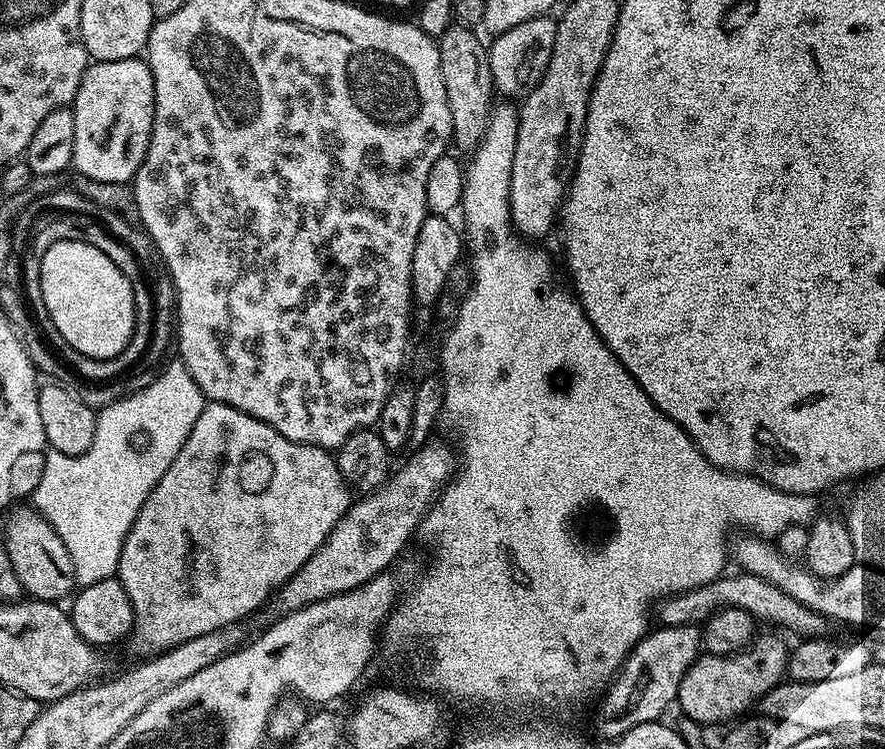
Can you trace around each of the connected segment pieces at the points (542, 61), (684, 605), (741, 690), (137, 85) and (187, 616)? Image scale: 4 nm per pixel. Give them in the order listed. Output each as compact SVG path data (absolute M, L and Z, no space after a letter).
M551 15L535 16L526 22L518 22L510 30L499 33L488 48L490 74L497 93L504 96L523 98L532 91L533 86L542 78L550 62L556 37L556 20Z
M741 571L739 575L725 574L704 588L695 588L689 592L680 592L677 596L664 597L658 604L658 608L660 608L659 623L664 626L669 624L674 626L686 626L687 624L700 626L718 610L737 608L738 610L746 610L746 614L753 616L757 622L764 623L765 620L768 624L777 624L778 627L793 632L796 638L820 638L827 633L824 631L830 627L828 617L820 616L814 610L802 606L802 602L790 598L790 594L778 590L778 586L774 586L754 574Z
M760 634L747 648L733 656L701 655L690 666L690 670L686 670L682 686L678 686L676 704L685 712L683 715L697 726L727 725L743 717L751 704L753 707L771 688L785 679L789 651L789 645L784 645L778 637Z
M147 59L98 60L89 63L87 70L84 71L82 82L78 86L76 99L72 101L70 107L74 114L74 154L72 155L71 167L73 169L77 168L84 180L127 185L135 177L136 171L142 166L142 162L146 158L146 150L150 146L150 134L152 133L152 123L154 122L154 74L150 70Z
M205 403L202 414L198 414L198 422L194 422L194 430L190 430L190 438L186 438L182 450L178 450L178 458L170 462L170 470L162 474L158 486L154 486L146 502L142 502L138 518L134 518L134 526L130 526L130 534L126 534L126 542L122 546L118 579L126 590L130 606L134 610L130 645L132 644L133 650L137 652L137 657L151 658L168 648L178 647L192 638L198 638L199 635L239 625L251 612L258 611L267 600L269 603L273 593L283 588L285 582L324 545L336 523L347 514L350 507L348 491L350 485L340 473L335 455L329 449L290 442L266 422L242 410L234 410L234 406Z

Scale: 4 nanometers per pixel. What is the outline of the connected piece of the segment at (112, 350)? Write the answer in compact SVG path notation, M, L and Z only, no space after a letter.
M81 240L54 242L50 250L46 250L42 258L42 308L52 320L54 326L74 350L86 354L92 359L110 359L118 355L130 342L131 332L135 324L134 294L132 284L102 252L92 243Z

